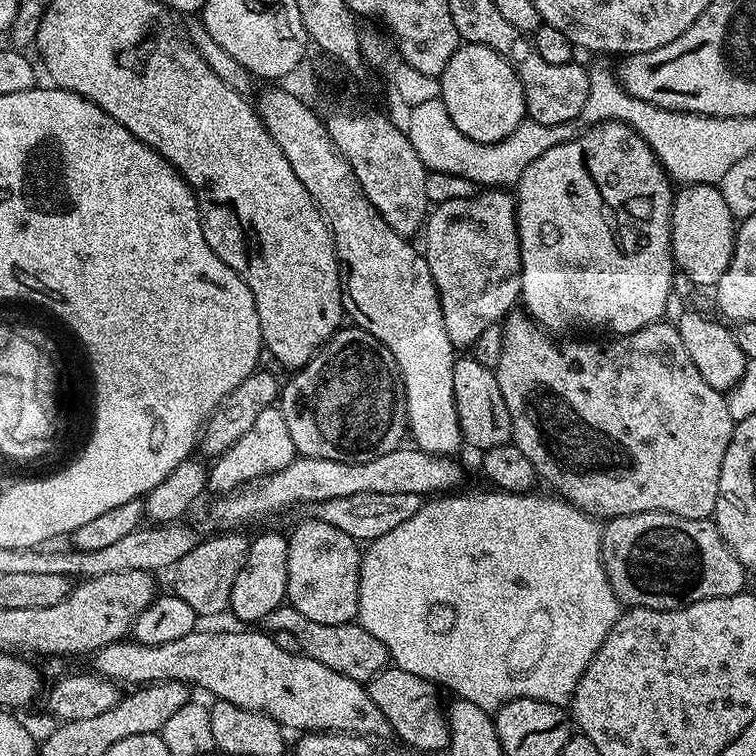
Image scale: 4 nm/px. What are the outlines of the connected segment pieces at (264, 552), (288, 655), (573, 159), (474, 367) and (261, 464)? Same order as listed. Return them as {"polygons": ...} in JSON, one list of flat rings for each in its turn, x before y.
{"polygons":[[[282,531,264,532,248,546,246,562,234,578,234,590,230,590,228,603,231,615,241,620,241,625,256,626,270,614,270,610,281,607,288,595,288,538]],[[197,630,190,634,185,634,183,638,177,638,174,642,162,642,162,646,150,646,149,644,137,644,135,639,125,638,117,640,116,643,106,646,95,653,94,665,95,671,101,676,108,677,109,680,115,680,121,686,147,686,149,684,165,684,168,680,177,680,189,686,201,688,204,692,213,692,216,700,225,700,226,702,234,702,234,706,242,706,246,710,254,710,266,714,270,718,274,718,280,727,285,730,297,728,297,733,305,732,353,732,355,736,367,736,369,738,380,738,376,736,389,735,390,729,386,723,386,714,382,714,382,710,378,710,378,706,374,706,374,698,370,698,367,687,361,681,354,678,346,678,346,674,338,674,338,670,330,670,330,666,322,666,322,662,314,662,314,658,305,656,300,652,287,652,282,650,282,646,278,646,278,642,267,631,264,630,240,630,244,632,203,632]],[[606,120,603,124,594,124,583,129,585,132,573,135,571,140,562,142,546,154,540,155,526,170,522,178,514,185,516,198,516,229,520,239,520,261,522,262,522,286,519,303,541,328,552,334,564,334,568,324,576,328,605,328,605,333,613,337,625,336,657,323,666,310,666,298,672,293,672,202,674,184,650,146,629,124,617,120]],[[457,359,454,366,454,406,458,410,458,426,467,447,477,448,483,453,511,441,510,410,506,410,506,398,502,398,498,378,489,365,487,368,480,360]],[[278,406,267,408,258,414,254,426,250,426,250,431,243,438,238,438,234,446,211,461,207,491,212,494,233,492,235,488,242,488,262,476,269,476,290,466,290,462,297,459,297,456,294,438,290,438,290,429,286,427,286,418,282,418,282,410]]]}

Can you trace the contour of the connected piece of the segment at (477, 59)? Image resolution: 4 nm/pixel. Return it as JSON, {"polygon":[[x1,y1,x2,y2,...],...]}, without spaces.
{"polygon":[[461,43,456,53,450,58,446,70,438,79,440,82,439,99,446,106,446,114,450,122,454,122,454,126,458,126,458,130,462,130,466,138,474,138,474,142,487,144,498,142,506,138,506,134,510,134,510,130,514,130,514,126,518,126,526,118,522,86,512,67,493,48]]}

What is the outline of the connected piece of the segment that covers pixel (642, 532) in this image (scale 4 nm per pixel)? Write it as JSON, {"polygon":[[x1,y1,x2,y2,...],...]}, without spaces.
{"polygon":[[643,512,611,517,603,525,600,553,604,559,606,578,620,600,628,608,684,608,687,604,710,598,726,598,745,591,746,569,729,550,728,543,711,519,682,518,669,512]]}

